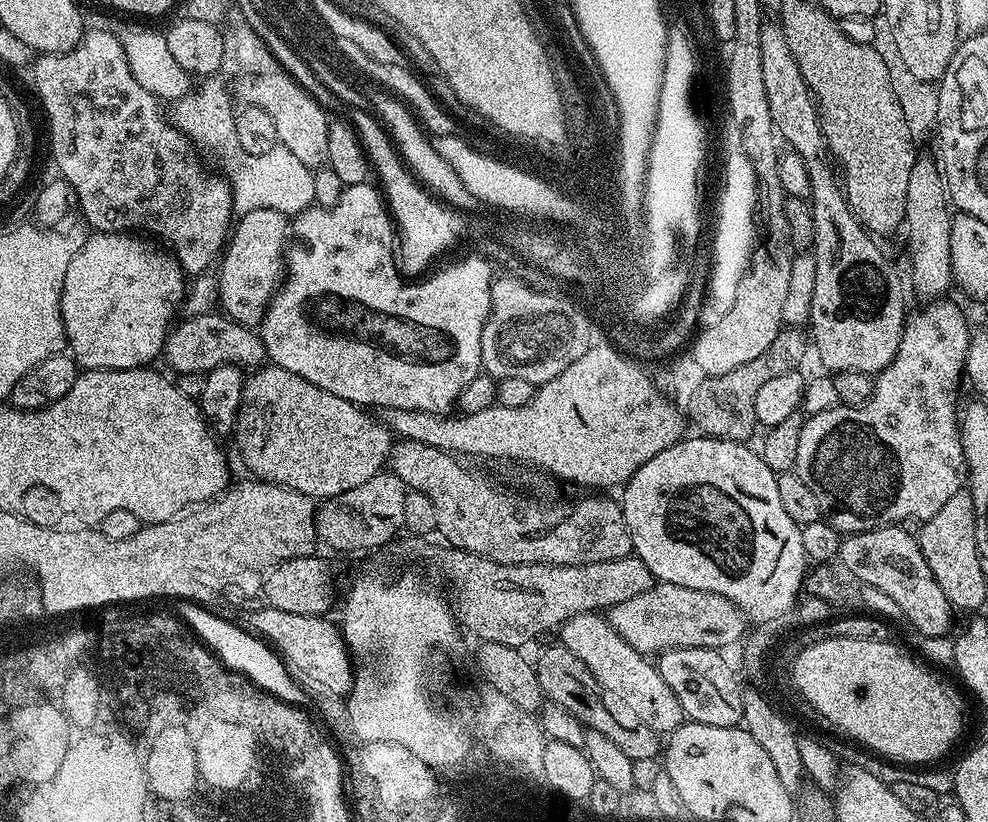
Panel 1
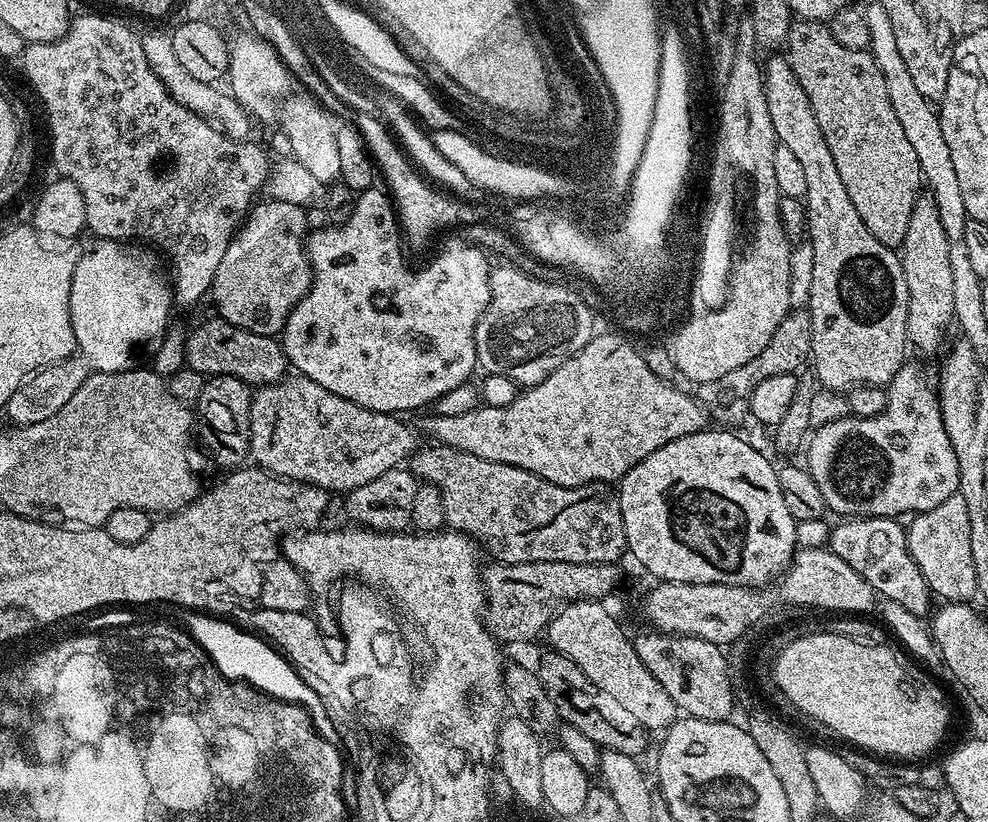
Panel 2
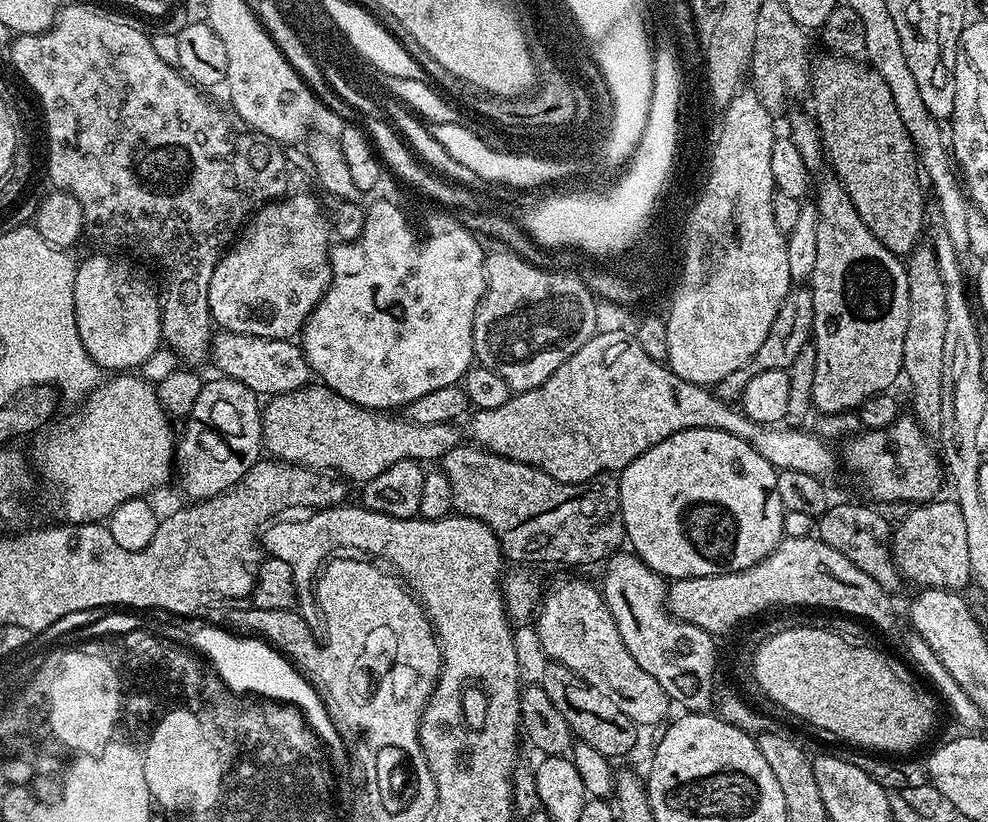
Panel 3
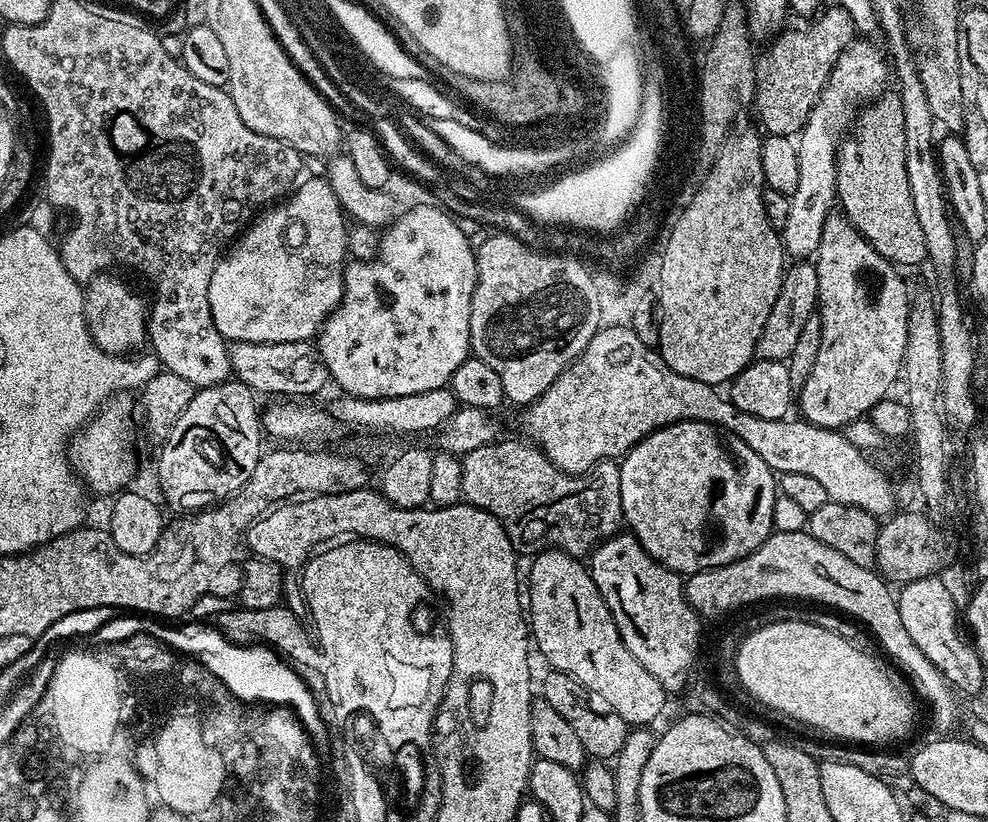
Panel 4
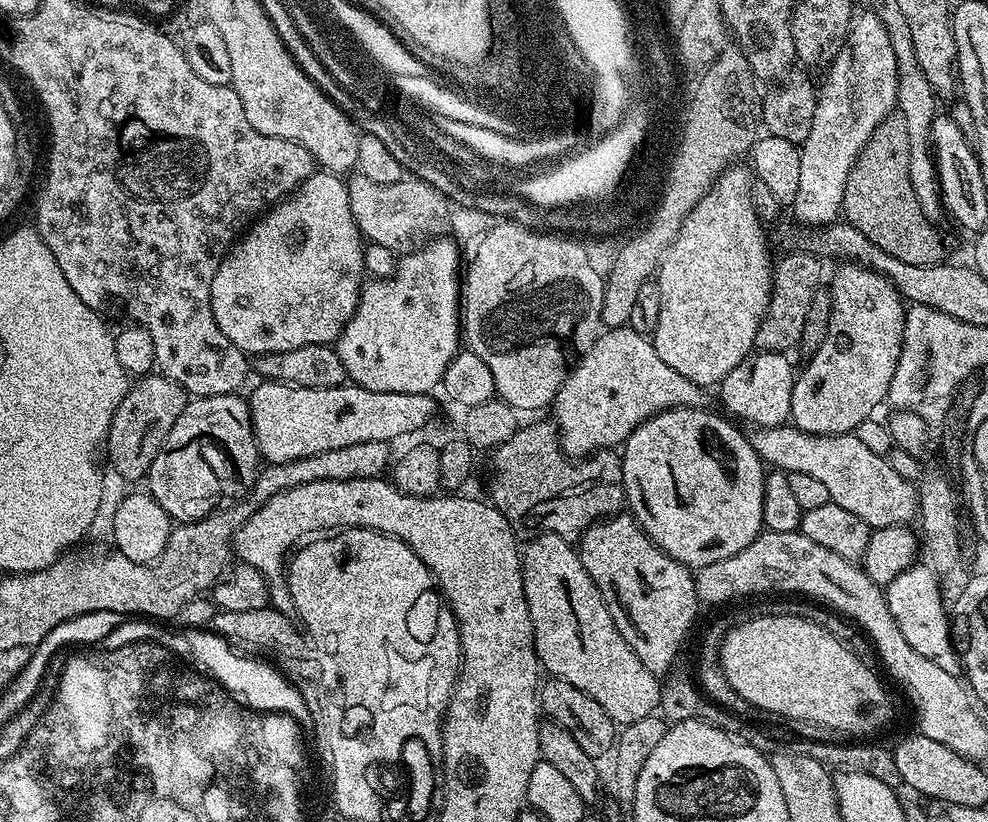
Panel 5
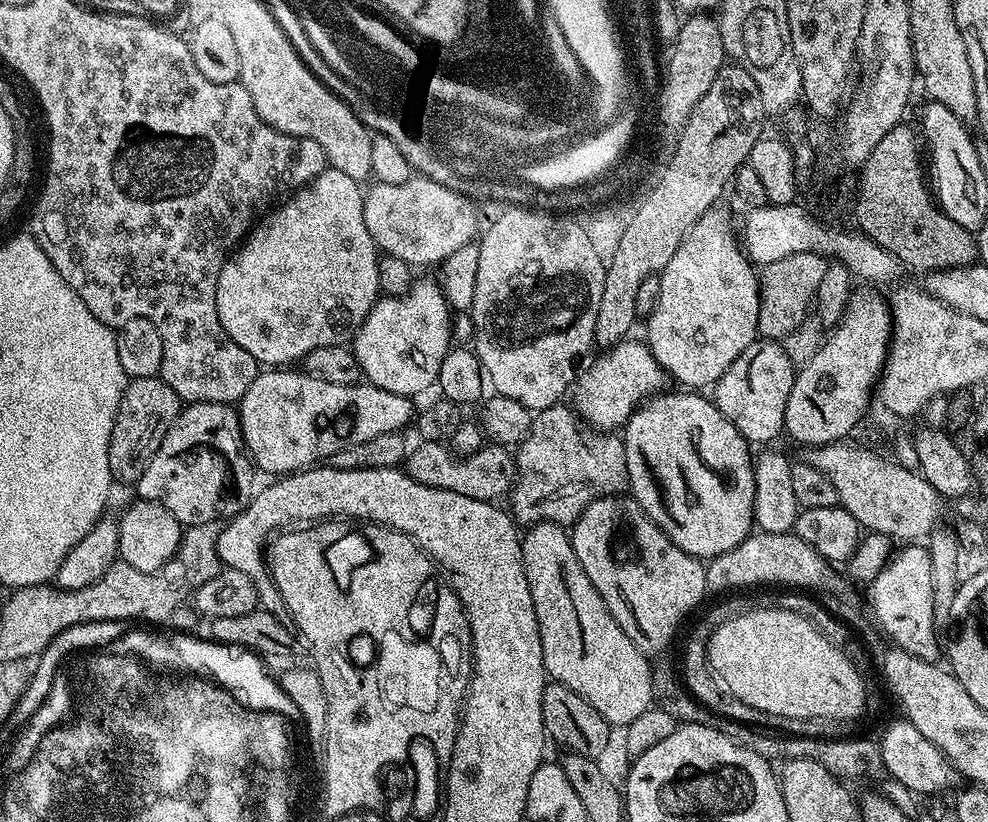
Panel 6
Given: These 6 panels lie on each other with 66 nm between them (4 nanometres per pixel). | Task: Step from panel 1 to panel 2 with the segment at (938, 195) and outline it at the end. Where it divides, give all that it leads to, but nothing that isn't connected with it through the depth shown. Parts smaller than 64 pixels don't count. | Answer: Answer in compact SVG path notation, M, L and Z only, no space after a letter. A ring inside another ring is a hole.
M930 194L917 196L898 255L902 274L906 274L908 344L924 354L932 354L939 348L948 323L951 325L954 320L954 270L950 270L950 242L946 238L946 229Z

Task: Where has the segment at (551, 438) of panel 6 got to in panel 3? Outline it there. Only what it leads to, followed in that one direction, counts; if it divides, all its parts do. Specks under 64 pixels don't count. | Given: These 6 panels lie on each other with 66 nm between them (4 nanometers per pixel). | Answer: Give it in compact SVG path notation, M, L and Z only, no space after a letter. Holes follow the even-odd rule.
M461 442L457 444L454 450L450 450L443 458L442 467L446 478L450 478L450 487L454 489L453 509L461 516L478 518L478 522L490 526L490 530L494 530L494 534L500 539L500 551L504 553L509 561L521 560L524 564L598 563L597 565L599 565L601 562L607 561L608 557L625 543L624 519L622 518L622 506L620 505L620 482L615 475L605 474L603 476L596 476L593 480L587 480L581 484L558 482L554 478L550 478L550 474L546 474L540 468L535 468L522 462L516 462L505 456L499 456L479 446L473 446L468 442Z

